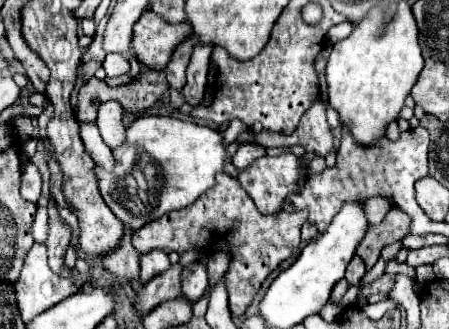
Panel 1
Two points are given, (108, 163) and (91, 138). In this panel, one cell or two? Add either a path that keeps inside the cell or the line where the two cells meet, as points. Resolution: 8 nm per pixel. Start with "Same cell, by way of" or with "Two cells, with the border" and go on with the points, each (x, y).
Same cell, by way of (100, 151)

